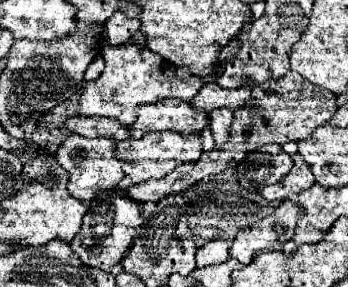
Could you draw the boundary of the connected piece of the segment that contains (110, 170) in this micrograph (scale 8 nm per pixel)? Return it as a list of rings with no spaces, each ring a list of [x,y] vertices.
[[[70,135],[70,137],[60,145],[60,149],[56,151],[56,159],[58,159],[58,163],[70,173],[68,191],[70,191],[76,199],[80,199],[80,201],[90,201],[90,199],[94,199],[100,191],[114,189],[114,187],[124,179],[120,161],[114,157],[114,145],[116,145],[116,141],[114,141],[114,139],[108,139],[108,137],[88,139],[88,137],[82,137],[82,135]]]

